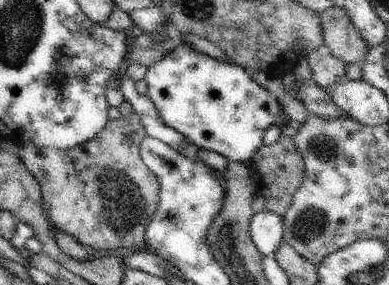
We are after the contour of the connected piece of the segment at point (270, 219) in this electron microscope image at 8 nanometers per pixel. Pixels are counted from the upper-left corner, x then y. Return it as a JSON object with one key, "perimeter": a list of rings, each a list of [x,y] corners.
{"perimeter":[[[274,211],[254,213],[249,224],[249,233],[255,247],[263,256],[272,255],[282,244],[284,219]]]}

